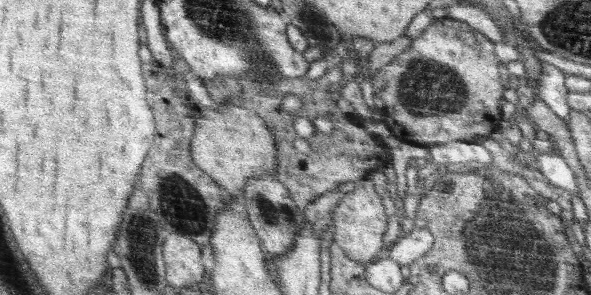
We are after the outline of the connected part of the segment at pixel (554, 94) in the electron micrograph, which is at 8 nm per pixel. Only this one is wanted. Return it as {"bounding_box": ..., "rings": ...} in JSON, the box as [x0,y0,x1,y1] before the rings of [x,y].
{"bounding_box":[536,62,570,120],"rings":[[[541,62],[541,77],[537,81],[536,95],[547,104],[562,120],[568,119],[570,107],[567,105],[568,89],[565,85],[566,75],[552,64]]]}

